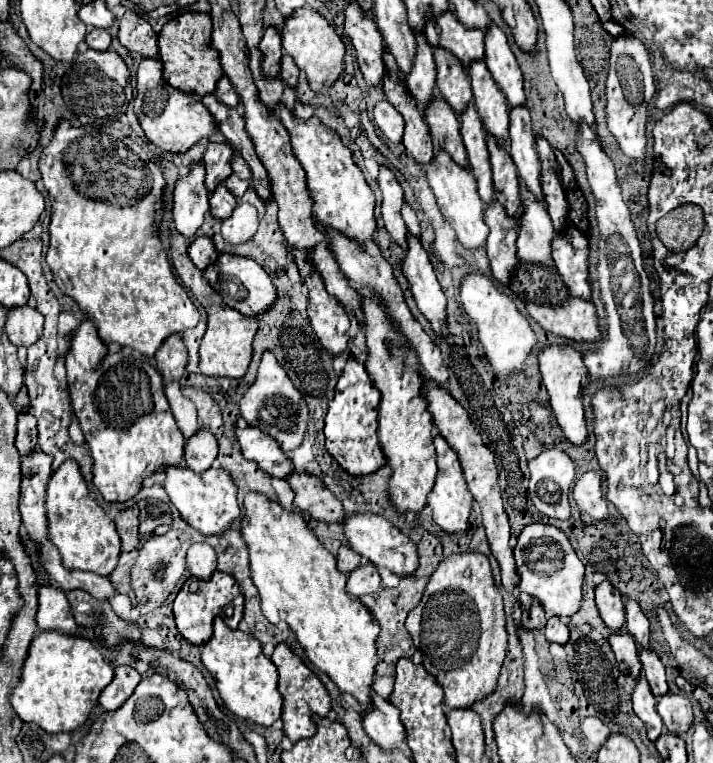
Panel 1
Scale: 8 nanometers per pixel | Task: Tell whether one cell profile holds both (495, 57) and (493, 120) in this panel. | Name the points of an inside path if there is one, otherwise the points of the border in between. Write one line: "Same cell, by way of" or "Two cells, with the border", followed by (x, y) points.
Two cells, with the border (483, 59), (494, 82), (506, 95), (509, 107)

